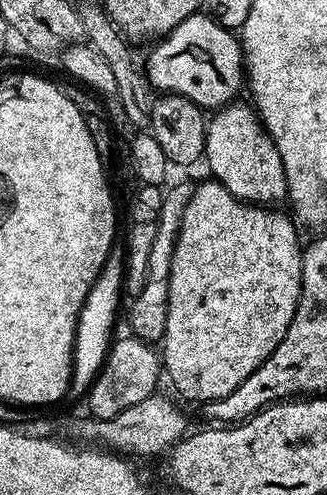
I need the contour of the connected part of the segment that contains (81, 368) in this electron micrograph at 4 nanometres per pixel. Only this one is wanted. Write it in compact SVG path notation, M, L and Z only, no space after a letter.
M117 242L114 243L108 254L104 268L101 270L100 276L96 278L96 282L80 310L80 316L77 318L76 342L73 345L73 374L66 394L69 400L77 400L80 397L82 399L88 393L98 371L101 370L101 366L105 362L113 338L111 332L115 322L115 314L119 300L123 298L124 273L125 247L122 243Z

